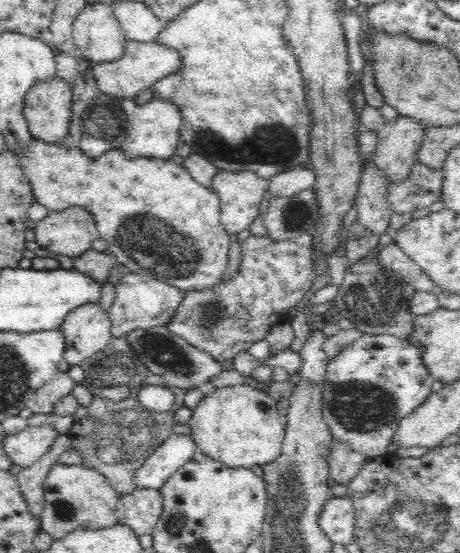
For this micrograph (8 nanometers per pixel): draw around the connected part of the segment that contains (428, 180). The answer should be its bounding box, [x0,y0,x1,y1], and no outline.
[388,161,444,216]

